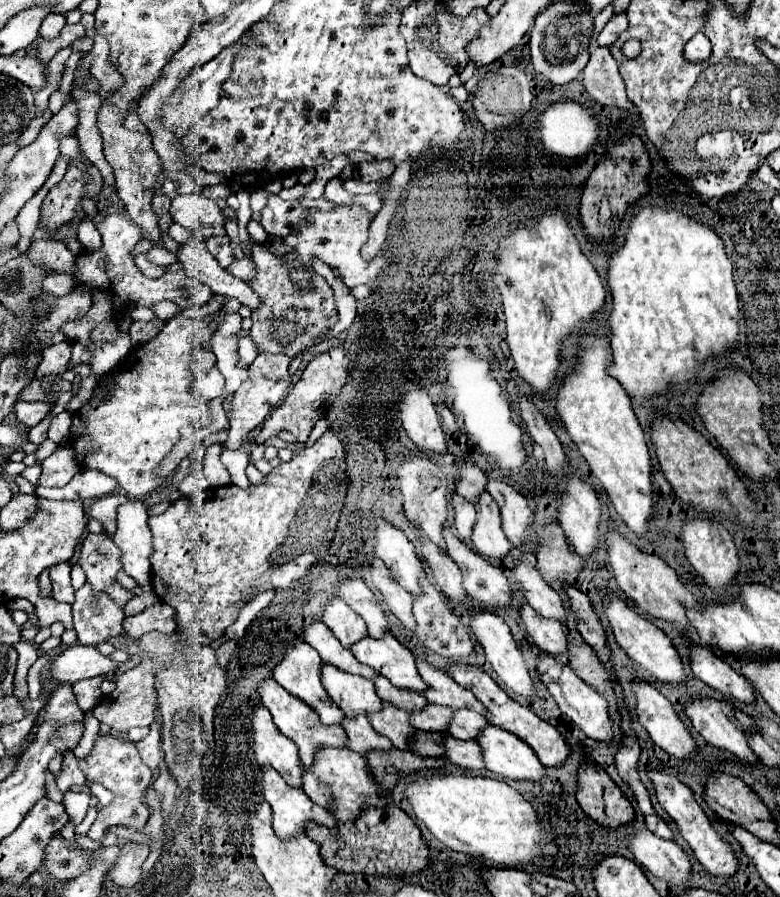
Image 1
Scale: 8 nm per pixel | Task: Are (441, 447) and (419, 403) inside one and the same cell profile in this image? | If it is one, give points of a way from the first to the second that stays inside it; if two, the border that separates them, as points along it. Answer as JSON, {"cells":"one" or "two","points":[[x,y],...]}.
{"cells":"one","points":[[433,439]]}

